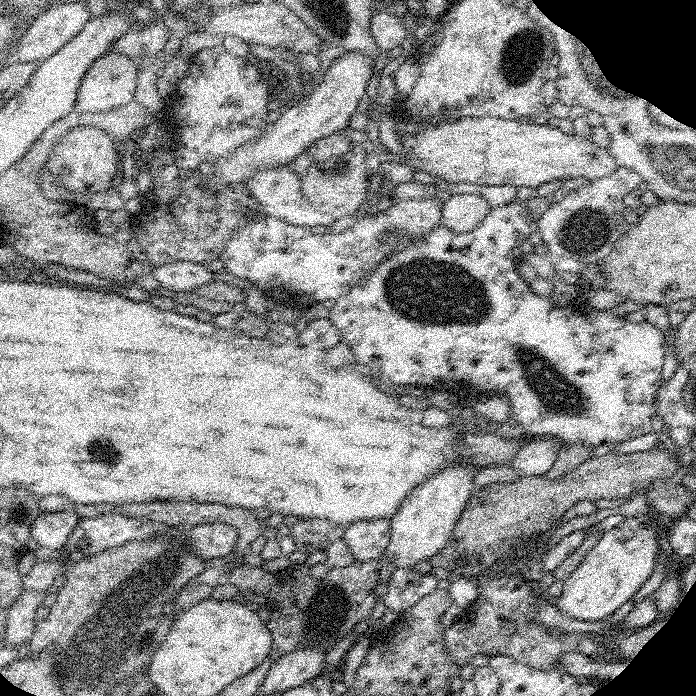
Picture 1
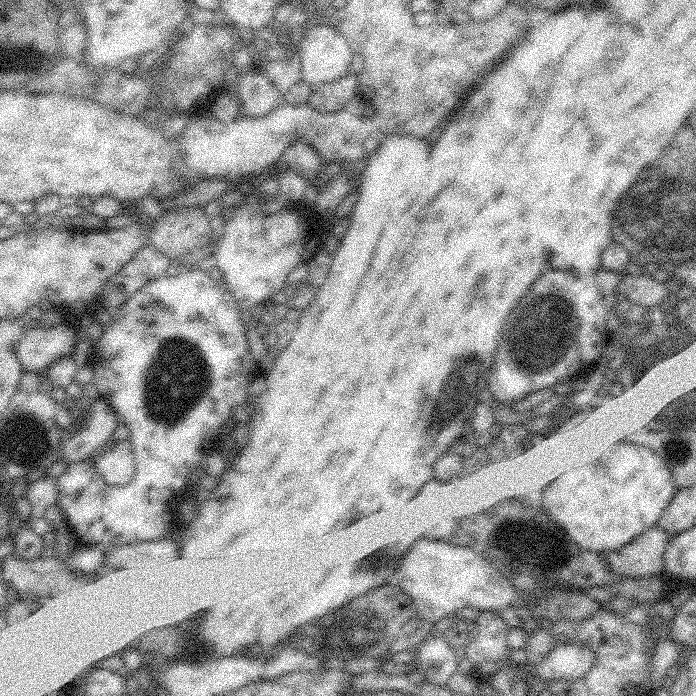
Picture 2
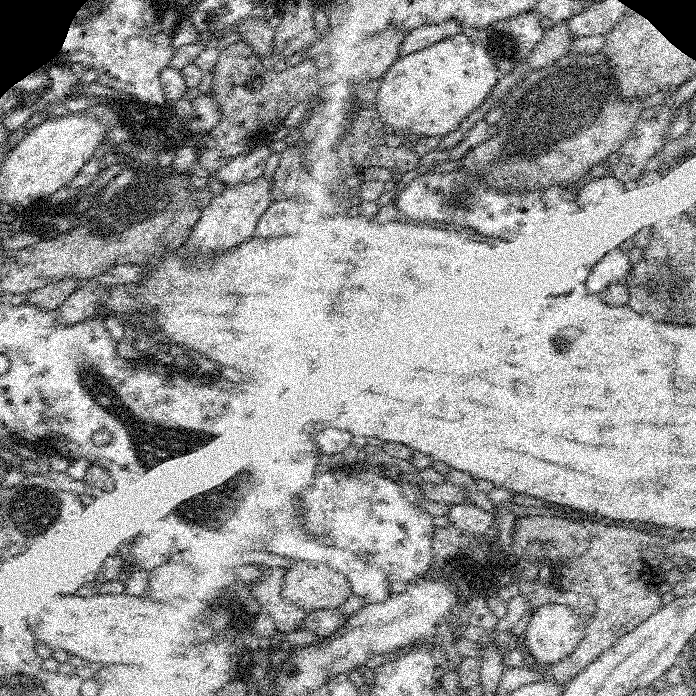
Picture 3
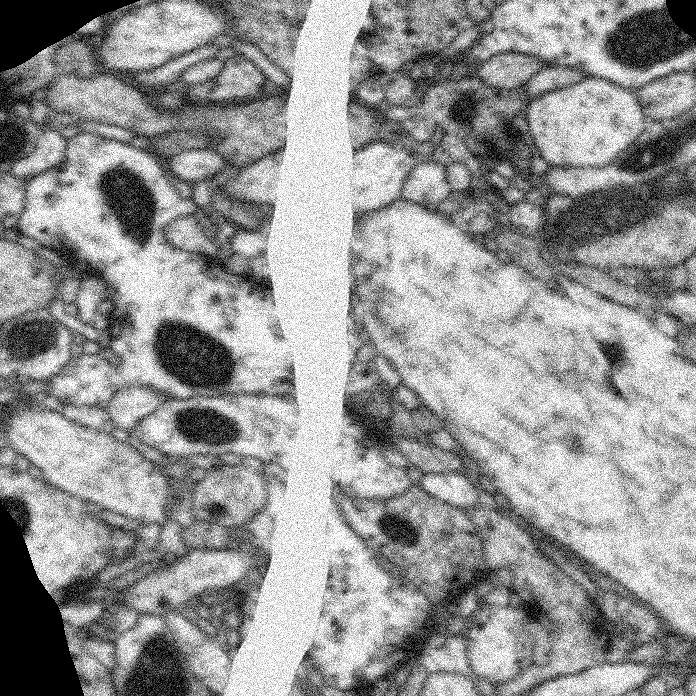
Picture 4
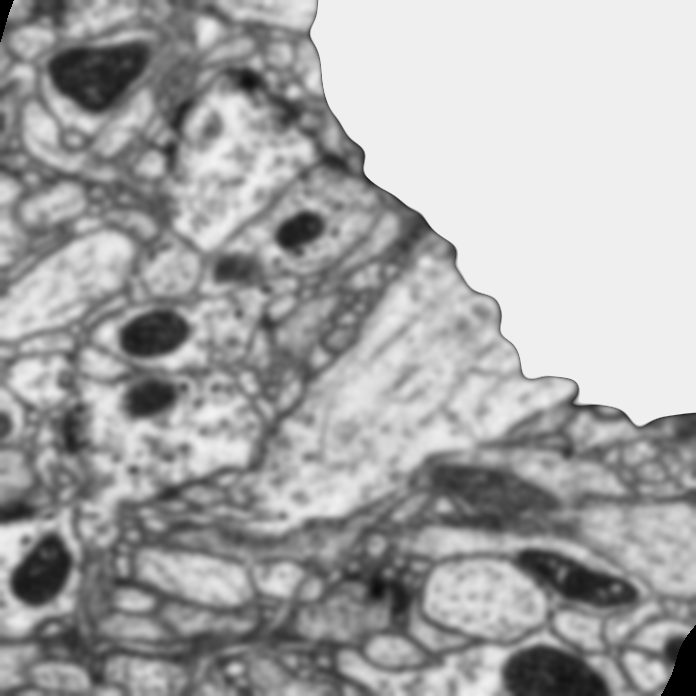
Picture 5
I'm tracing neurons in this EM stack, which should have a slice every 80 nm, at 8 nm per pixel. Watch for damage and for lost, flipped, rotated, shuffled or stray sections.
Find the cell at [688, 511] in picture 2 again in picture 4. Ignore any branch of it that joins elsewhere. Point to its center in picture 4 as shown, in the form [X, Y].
[544, 78]

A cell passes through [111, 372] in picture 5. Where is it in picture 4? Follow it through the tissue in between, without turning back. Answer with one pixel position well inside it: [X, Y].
[128, 405]

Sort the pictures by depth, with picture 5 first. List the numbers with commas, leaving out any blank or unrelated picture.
5, 4, 1, 3, 2

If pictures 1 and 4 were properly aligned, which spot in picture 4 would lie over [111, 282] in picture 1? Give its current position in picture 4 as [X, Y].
[522, 525]

